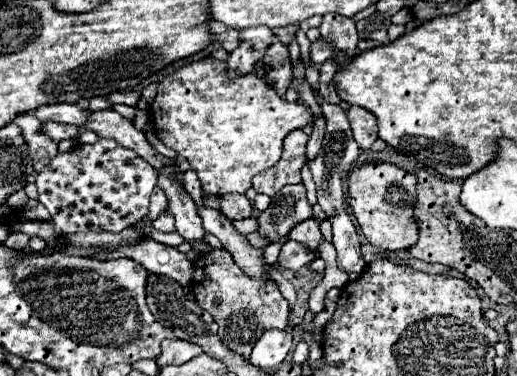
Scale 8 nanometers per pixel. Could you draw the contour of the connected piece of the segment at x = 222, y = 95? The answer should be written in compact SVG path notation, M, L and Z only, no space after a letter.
M214 58L196 60L166 76L158 84L158 92L148 108L148 114L158 140L192 164L192 170L198 174L202 184L202 194L212 194L218 198L224 194L246 194L246 190L252 186L252 178L262 170L272 168L280 160L284 136L312 122L312 112L308 106L300 102L288 104L274 92L274 88L268 88L268 84L254 74L228 78L226 64Z

